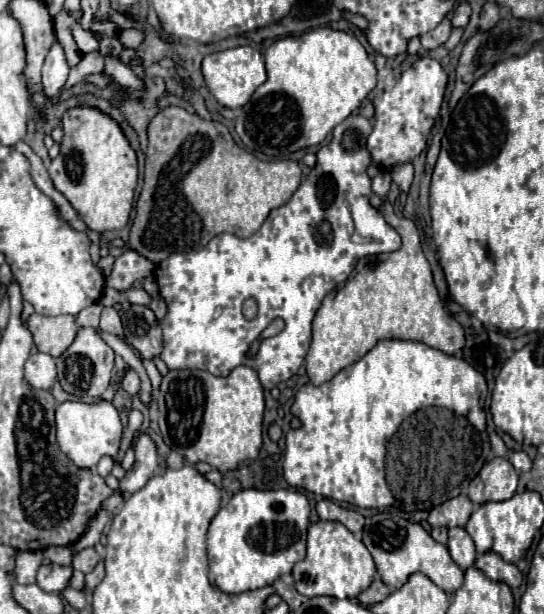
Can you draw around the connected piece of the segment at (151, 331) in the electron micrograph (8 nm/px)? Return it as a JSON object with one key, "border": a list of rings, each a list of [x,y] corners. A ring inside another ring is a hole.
{"border":[[[132,305],[122,313],[122,325],[126,331],[126,343],[132,345],[142,359],[154,359],[162,353],[162,331],[158,319],[146,305]]]}

